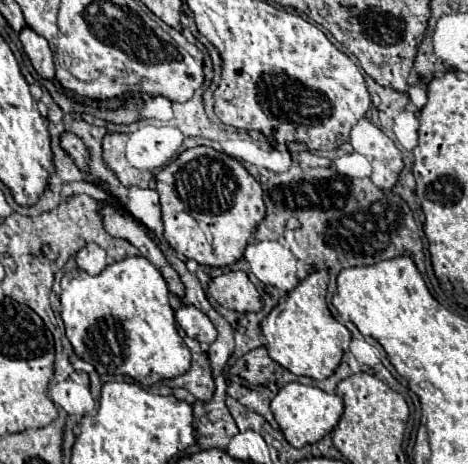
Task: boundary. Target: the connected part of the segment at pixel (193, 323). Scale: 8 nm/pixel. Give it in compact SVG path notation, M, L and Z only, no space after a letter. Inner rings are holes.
M184 305L176 311L176 321L178 325L184 329L184 333L192 339L196 339L198 343L210 345L216 341L216 329L210 323L210 319L206 319L206 315L202 315L202 311L198 311L196 307Z

